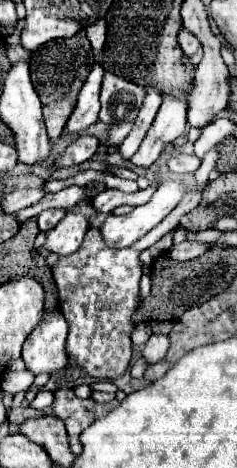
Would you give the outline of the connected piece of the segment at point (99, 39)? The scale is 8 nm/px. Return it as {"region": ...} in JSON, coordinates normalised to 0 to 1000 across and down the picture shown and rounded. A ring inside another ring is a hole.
{"region":[[[435,38],[414,43],[414,47],[397,47],[388,56],[363,60],[363,77],[371,77],[371,85],[380,85],[380,94],[388,94],[397,107],[430,107],[430,103],[439,103],[451,68],[451,47]]]}

